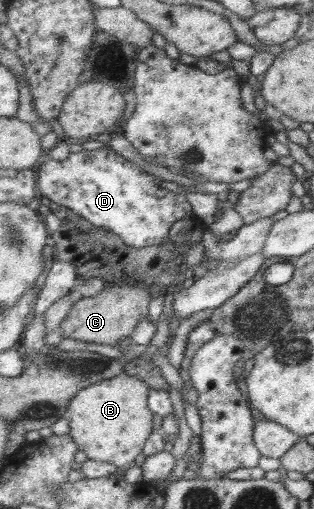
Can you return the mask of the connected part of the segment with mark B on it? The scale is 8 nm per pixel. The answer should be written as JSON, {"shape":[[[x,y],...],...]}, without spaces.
{"shape":[[[126,372],[90,385],[79,392],[79,397],[71,401],[70,435],[78,443],[87,459],[113,463],[118,470],[127,471],[135,465],[153,429],[153,412],[148,405],[153,388],[146,381],[132,377]]]}

